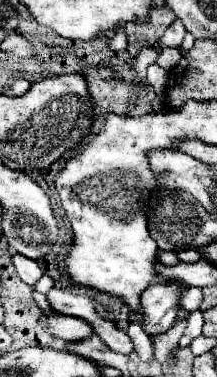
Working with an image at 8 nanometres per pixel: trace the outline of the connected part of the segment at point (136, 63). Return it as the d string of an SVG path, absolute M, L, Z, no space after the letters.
M141 47L139 49L139 53L135 55L135 59L133 59L133 69L135 69L135 81L137 83L147 83L147 79L145 79L145 71L147 71L147 67L151 65L151 63L155 63L155 59L157 59L157 49L155 47Z

